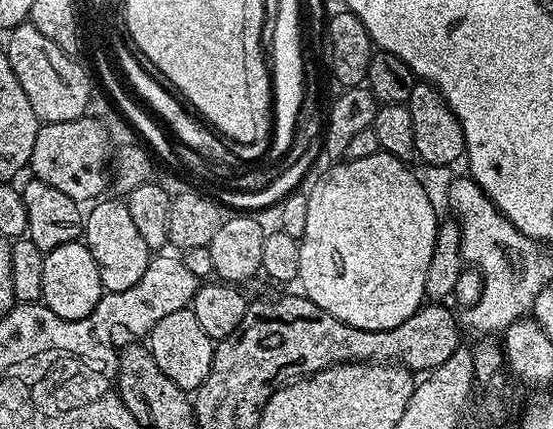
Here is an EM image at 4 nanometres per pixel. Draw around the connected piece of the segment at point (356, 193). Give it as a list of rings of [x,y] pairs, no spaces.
[[[376,151],[371,157],[345,159],[329,168],[320,176],[321,179],[307,191],[307,229],[303,229],[303,237],[299,241],[299,273],[297,279],[301,283],[300,290],[306,299],[310,299],[319,309],[331,313],[339,321],[364,331],[386,331],[395,329],[395,325],[403,325],[407,317],[411,317],[426,302],[425,286],[427,285],[427,268],[431,266],[431,253],[435,253],[435,237],[439,226],[437,211],[425,192],[425,187],[405,168],[402,160],[390,155],[388,151]]]

